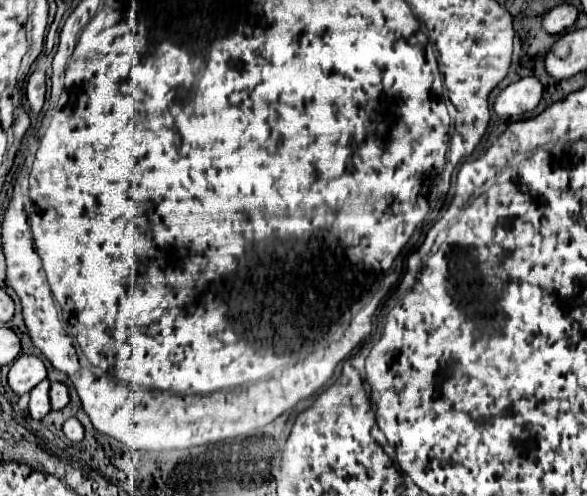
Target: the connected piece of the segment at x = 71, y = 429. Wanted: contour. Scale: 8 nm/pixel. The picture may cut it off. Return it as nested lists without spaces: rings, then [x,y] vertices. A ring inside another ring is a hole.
[[[72,417],[72,419],[68,419],[68,421],[64,423],[64,433],[66,433],[66,437],[68,437],[70,441],[82,441],[82,437],[84,437],[84,427],[80,425],[80,421],[78,421],[76,417]]]

